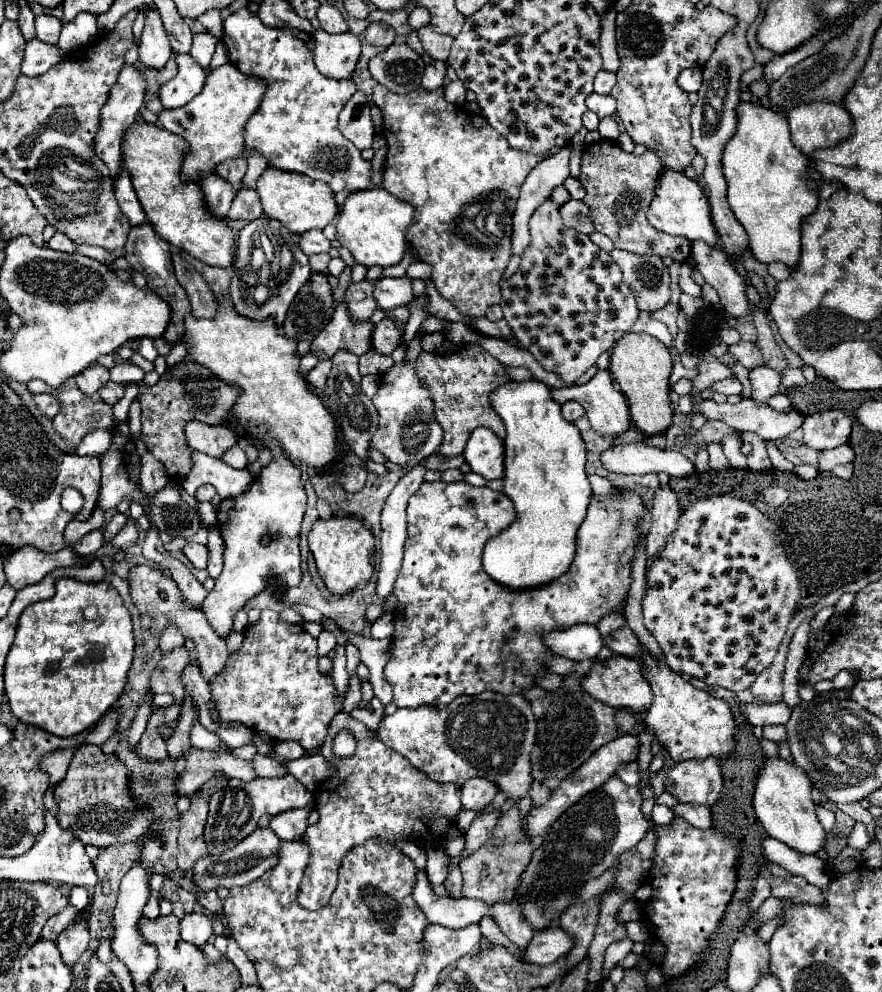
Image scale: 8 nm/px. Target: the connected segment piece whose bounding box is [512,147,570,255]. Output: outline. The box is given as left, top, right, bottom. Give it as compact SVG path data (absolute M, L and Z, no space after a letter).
M562 147L560 153L554 153L542 163L538 163L526 177L512 217L512 255L522 255L530 245L528 219L532 217L534 209L552 193L554 185L560 185L568 179L568 163L570 147Z

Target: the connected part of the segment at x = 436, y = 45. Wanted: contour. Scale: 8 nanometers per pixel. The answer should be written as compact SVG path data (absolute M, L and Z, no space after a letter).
M422 27L418 31L418 37L422 41L424 51L432 59L438 59L438 61L446 61L448 59L448 53L450 53L450 47L452 47L454 37L446 37L446 35L440 35L440 33L436 35L430 27Z

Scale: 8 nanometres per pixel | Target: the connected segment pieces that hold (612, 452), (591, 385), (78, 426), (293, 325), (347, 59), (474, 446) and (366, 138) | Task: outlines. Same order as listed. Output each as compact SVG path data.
M612 445L600 453L600 461L604 469L612 473L666 473L670 477L688 477L694 473L692 461L680 451L668 451L650 445Z
M598 371L586 385L574 385L570 389L554 389L552 391L552 397L558 401L558 403L564 403L568 399L574 399L578 403L582 403L582 407L586 409L586 417L590 419L590 425L596 433L604 435L604 437L616 437L624 431L628 431L632 427L632 421L630 421L630 407L628 407L628 401L624 397L624 393L614 385L612 377L610 377L610 371Z
M74 379L66 381L66 385L62 385L62 389L50 389L50 385L42 383L42 381L30 381L28 385L30 393L48 393L52 397L56 397L60 401L60 411L56 417L52 417L52 427L54 431L68 443L68 445L78 445L90 431L96 431L96 429L108 429L114 433L114 411L112 411L112 405L102 401L98 393L94 395L84 395L78 385L74 383Z
M312 273L310 281L302 285L298 297L292 301L282 333L296 341L312 341L332 317L332 287L324 273Z
M318 29L314 33L314 43L314 63L322 75L332 79L352 77L352 71L360 57L360 39L356 35L330 35Z
M474 429L464 449L464 459L474 473L486 479L500 479L504 475L504 441L490 429Z
M356 91L338 117L342 135L350 139L360 151L372 147L372 139L374 139L374 123L370 117L370 107L372 105L368 97L362 91Z

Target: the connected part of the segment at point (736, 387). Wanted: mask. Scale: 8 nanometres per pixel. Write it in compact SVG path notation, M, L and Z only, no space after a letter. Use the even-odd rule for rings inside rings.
M728 377L728 379L716 381L716 383L712 383L712 389L718 393L724 393L724 395L740 395L742 393L742 385L740 385L738 377Z

